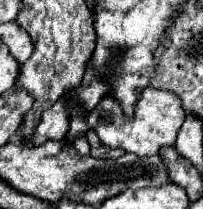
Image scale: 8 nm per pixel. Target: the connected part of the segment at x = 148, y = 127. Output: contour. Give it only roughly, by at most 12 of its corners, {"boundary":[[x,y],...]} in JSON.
{"boundary":[[147,86],[133,118],[107,94],[87,116],[103,146],[153,156],[173,146],[185,112]]}

